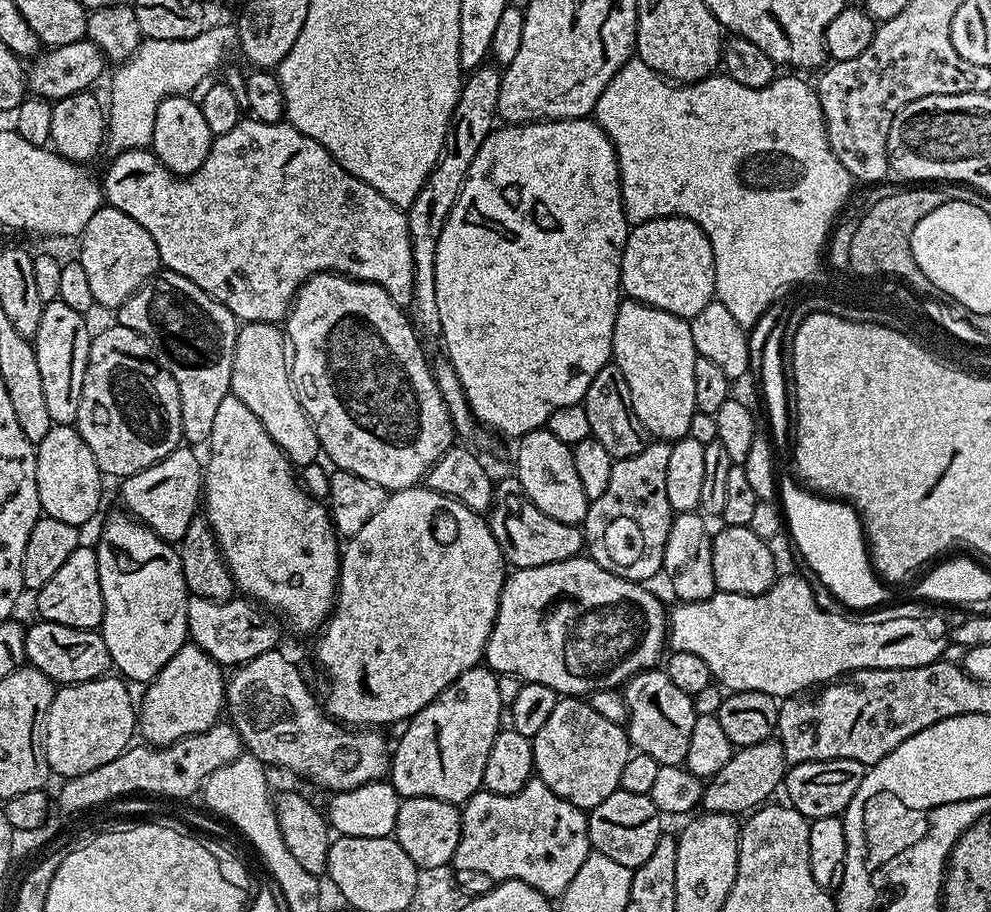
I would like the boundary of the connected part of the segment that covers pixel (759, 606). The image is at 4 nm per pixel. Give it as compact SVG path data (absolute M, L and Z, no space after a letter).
M781 575L766 590L757 596L747 596L746 594L734 594L733 592L722 592L717 590L714 595L705 600L690 600L680 602L675 605L676 609L668 612L668 635L666 644L672 652L685 652L686 654L698 654L698 658L703 658L706 666L710 666L713 677L725 689L734 692L761 692L767 696L777 698L792 698L803 688L815 689L817 686L827 685L837 678L843 678L849 672L857 672L860 668L913 668L914 666L926 666L941 659L944 652L950 648L950 623L944 616L892 616L889 620L847 620L844 616L839 616L836 612L827 612L822 605L816 601L816 596L812 593L812 588L800 576Z

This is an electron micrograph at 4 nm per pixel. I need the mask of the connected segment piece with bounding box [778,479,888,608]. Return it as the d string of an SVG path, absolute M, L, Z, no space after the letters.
M781 479L778 484L778 496L782 503L782 512L786 517L786 528L792 531L792 540L796 543L798 551L804 555L804 560L816 571L816 576L841 600L844 604L849 604L852 608L876 608L884 599L888 592L880 585L878 577L872 573L872 568L868 565L868 552L864 549L864 532L860 529L860 520L856 517L856 512L852 508L847 508L844 504L839 504L836 500L823 500L820 496L815 496L812 492L807 492L804 488L799 488L792 480Z

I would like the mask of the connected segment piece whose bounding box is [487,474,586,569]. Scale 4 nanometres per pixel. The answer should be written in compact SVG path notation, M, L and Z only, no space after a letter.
M508 474L505 480L494 484L494 499L487 517L490 530L500 547L505 561L513 569L550 566L550 562L566 562L585 551L584 533L575 524L558 522L550 514L542 514L520 491L515 475Z

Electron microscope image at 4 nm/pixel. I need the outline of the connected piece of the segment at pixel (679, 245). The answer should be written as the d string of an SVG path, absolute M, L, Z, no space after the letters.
M663 216L635 225L622 254L620 287L625 297L691 318L716 294L716 267L712 243L692 220Z

